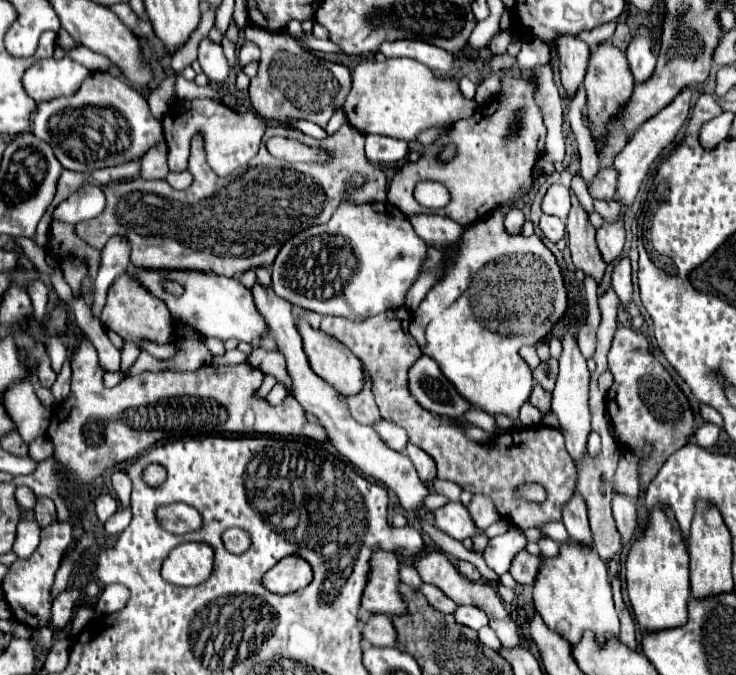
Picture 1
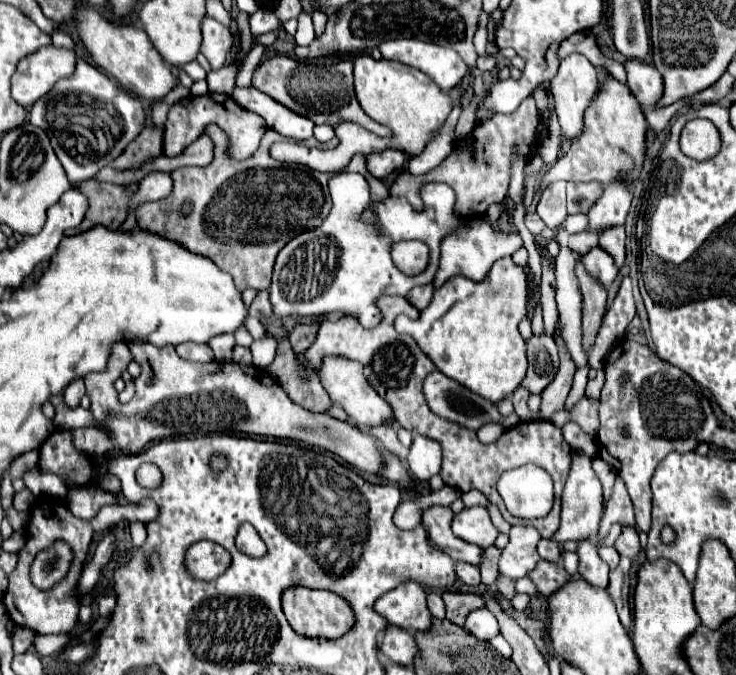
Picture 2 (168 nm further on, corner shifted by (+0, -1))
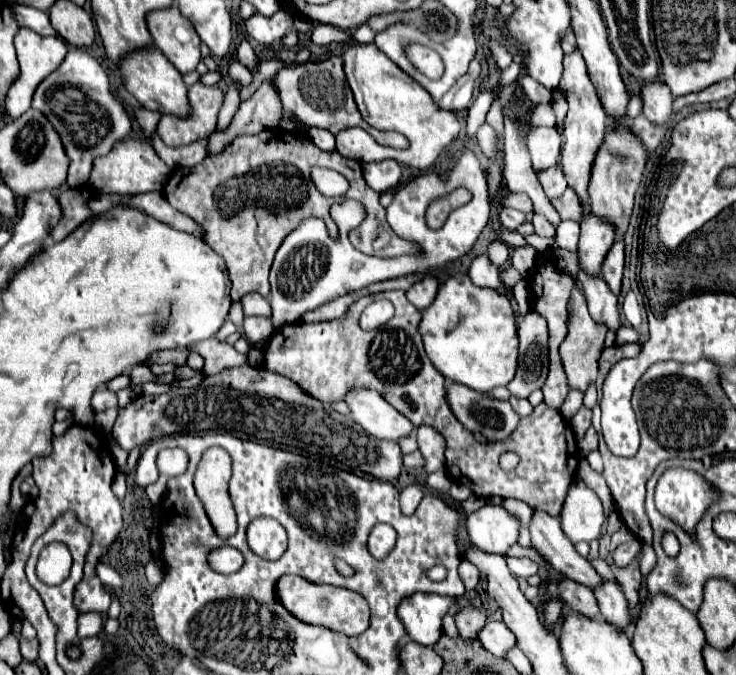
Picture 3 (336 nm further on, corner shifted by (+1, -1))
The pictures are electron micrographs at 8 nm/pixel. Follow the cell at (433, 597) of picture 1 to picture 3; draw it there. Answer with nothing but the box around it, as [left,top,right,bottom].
[455,607,485,639]

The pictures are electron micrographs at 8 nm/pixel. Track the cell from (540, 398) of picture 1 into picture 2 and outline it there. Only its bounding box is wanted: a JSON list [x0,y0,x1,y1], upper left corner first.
[512,387,532,421]

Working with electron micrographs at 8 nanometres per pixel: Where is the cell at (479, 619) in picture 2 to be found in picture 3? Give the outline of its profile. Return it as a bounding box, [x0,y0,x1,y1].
[479,621,517,659]

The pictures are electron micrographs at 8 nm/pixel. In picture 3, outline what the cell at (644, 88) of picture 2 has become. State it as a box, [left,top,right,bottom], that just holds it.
[641,81,675,125]

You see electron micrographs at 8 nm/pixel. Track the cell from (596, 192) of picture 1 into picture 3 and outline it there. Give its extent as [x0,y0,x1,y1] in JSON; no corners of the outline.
[551,189,581,221]

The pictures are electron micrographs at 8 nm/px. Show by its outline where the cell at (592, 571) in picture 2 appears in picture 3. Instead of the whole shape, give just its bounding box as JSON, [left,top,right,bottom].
[593,581,631,631]

